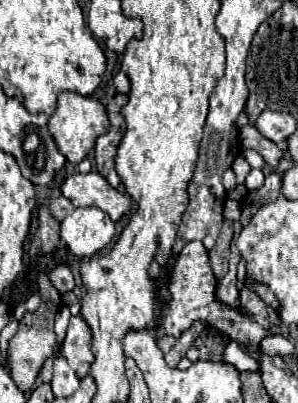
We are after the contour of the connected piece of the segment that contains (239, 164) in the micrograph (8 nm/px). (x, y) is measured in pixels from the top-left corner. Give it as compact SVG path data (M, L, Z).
M240 154L236 160L234 160L234 164L232 164L232 170L236 172L236 178L238 178L238 184L244 184L244 178L248 176L248 172L250 172L250 166L248 166L248 162L246 162L246 158Z

